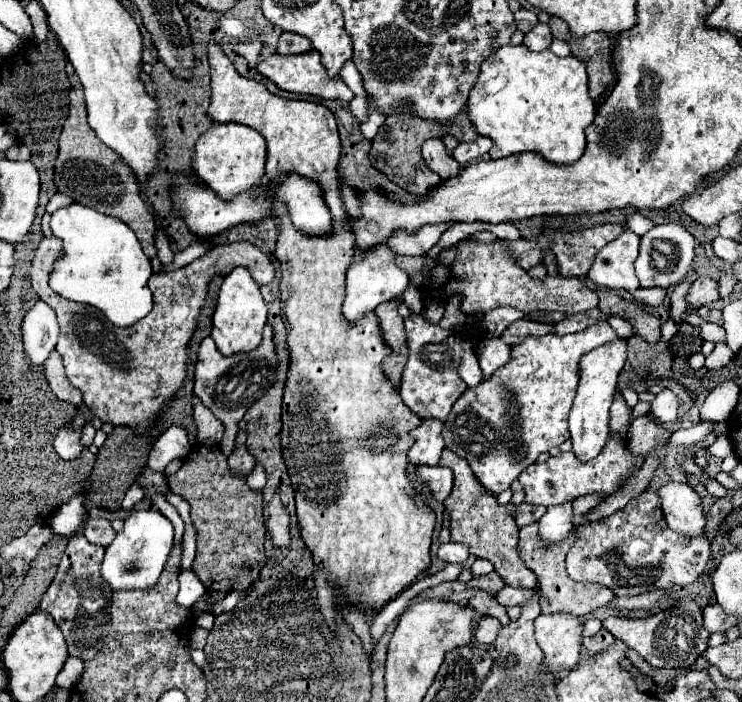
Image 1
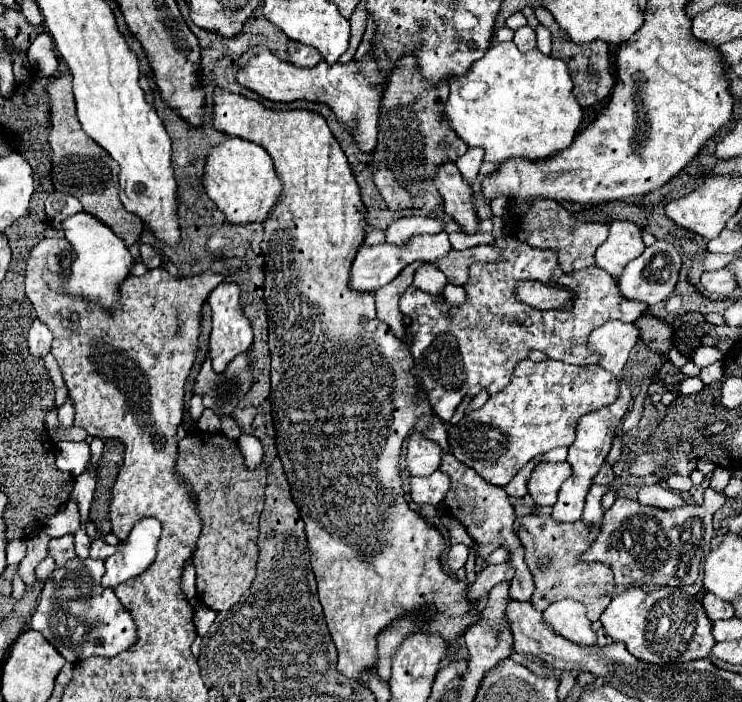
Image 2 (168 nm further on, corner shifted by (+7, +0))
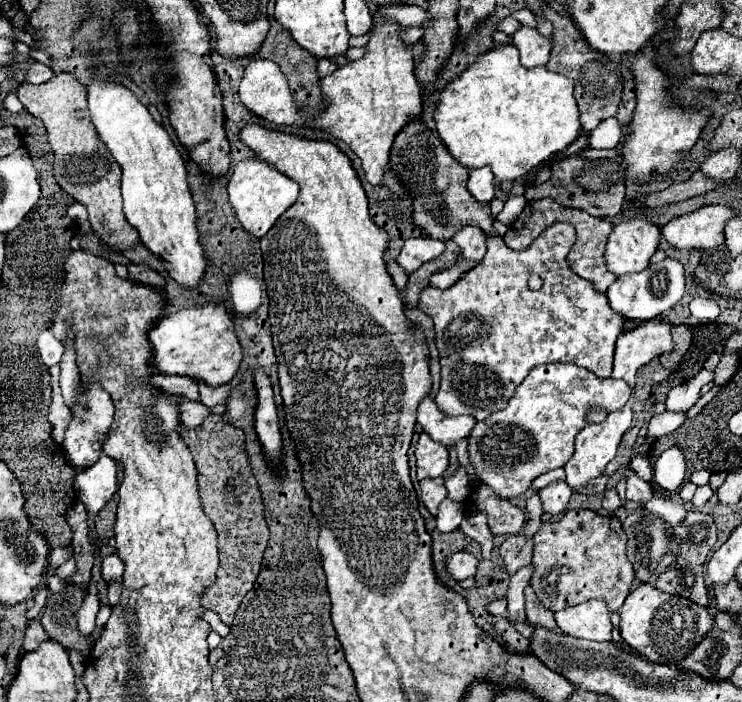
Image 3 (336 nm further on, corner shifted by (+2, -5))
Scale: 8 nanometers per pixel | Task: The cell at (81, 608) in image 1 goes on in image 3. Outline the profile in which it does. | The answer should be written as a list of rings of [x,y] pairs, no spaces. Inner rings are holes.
[[[69,582],[69,588],[63,588],[59,594],[53,594],[47,600],[45,610],[41,614],[41,624],[45,632],[51,636],[51,640],[63,646],[71,646],[83,652],[83,656],[89,656],[91,648],[87,644],[87,638],[79,634],[75,620],[75,612],[83,604],[83,600],[85,588]]]

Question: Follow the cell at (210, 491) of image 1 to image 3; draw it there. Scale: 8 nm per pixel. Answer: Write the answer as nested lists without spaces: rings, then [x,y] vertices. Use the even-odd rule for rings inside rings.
[[[209,414],[197,428],[185,428],[183,424],[179,424],[177,432],[193,454],[201,504],[205,516],[213,522],[219,536],[221,564],[217,570],[217,582],[205,592],[203,604],[207,610],[217,612],[223,624],[231,626],[241,600],[257,580],[263,552],[269,540],[269,530],[261,508],[261,492],[249,466],[243,432],[225,422],[223,416]]]

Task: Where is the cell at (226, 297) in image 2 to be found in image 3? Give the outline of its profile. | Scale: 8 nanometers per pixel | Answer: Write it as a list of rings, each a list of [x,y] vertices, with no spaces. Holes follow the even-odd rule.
[[[205,304],[159,316],[149,330],[151,364],[163,376],[187,376],[209,386],[231,382],[241,364],[241,346],[223,304]]]

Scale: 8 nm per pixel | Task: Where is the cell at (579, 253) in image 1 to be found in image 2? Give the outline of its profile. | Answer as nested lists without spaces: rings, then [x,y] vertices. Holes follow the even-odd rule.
[[[538,199],[538,201],[534,201],[530,205],[530,211],[524,215],[516,237],[522,243],[528,243],[530,247],[556,251],[562,271],[564,273],[572,273],[572,271],[580,271],[584,267],[592,267],[594,265],[594,251],[606,241],[608,225],[576,221],[560,203]]]

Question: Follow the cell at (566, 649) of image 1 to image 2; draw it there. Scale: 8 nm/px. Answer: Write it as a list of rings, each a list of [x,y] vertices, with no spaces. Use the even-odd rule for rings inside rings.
[[[562,599],[552,603],[542,611],[542,621],[560,637],[576,643],[576,645],[594,645],[596,633],[590,629],[590,621],[586,617],[584,605],[572,599]]]

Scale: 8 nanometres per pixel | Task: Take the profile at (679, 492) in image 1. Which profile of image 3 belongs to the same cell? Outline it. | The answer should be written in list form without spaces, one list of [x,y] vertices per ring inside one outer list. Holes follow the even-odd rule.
[[[637,474],[627,476],[627,490],[625,490],[625,498],[633,500],[633,502],[649,502],[649,498],[653,496],[653,488],[643,482]]]

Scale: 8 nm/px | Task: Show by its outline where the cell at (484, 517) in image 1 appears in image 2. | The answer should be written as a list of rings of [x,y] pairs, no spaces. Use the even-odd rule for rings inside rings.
[[[442,453],[440,471],[448,473],[450,481],[452,481],[452,487],[442,501],[444,507],[450,511],[450,515],[454,515],[466,527],[470,539],[474,539],[476,545],[500,545],[500,547],[508,549],[508,553],[510,553],[508,563],[514,567],[514,577],[510,581],[510,597],[518,599],[518,601],[530,601],[530,597],[534,593],[532,573],[528,571],[528,565],[524,561],[524,547],[514,533],[516,517],[514,517],[514,509],[512,509],[510,499],[504,493],[504,489],[480,479],[480,475],[476,471],[472,471],[472,467],[460,463],[450,453]]]

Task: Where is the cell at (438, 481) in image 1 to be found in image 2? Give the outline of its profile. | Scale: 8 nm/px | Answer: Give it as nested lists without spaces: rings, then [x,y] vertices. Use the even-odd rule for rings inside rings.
[[[434,471],[428,477],[410,477],[410,497],[414,503],[438,505],[450,489],[450,477],[442,471]]]

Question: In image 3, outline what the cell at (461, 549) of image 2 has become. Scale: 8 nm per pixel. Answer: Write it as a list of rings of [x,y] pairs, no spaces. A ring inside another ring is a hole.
[[[455,552],[447,558],[445,562],[447,566],[447,572],[453,580],[465,580],[469,576],[475,576],[475,570],[477,570],[477,560],[475,556],[467,554],[467,552]]]

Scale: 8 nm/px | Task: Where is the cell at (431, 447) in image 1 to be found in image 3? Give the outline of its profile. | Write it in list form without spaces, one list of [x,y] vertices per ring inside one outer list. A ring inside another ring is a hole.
[[[421,432],[415,444],[415,458],[417,458],[417,480],[443,476],[449,466],[449,452],[443,444],[431,440],[427,432]]]

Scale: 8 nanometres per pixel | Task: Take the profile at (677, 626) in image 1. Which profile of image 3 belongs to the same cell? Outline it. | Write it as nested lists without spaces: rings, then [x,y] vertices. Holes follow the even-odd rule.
[[[649,584],[635,588],[623,602],[619,614],[623,642],[657,664],[675,664],[677,660],[683,660],[683,656],[687,656],[713,626],[709,608],[701,608],[683,596],[665,594]]]

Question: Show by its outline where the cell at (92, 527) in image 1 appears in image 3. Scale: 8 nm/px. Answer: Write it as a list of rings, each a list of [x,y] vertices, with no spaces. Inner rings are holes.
[[[111,554],[103,560],[103,580],[107,584],[123,580],[123,562],[117,554]]]

